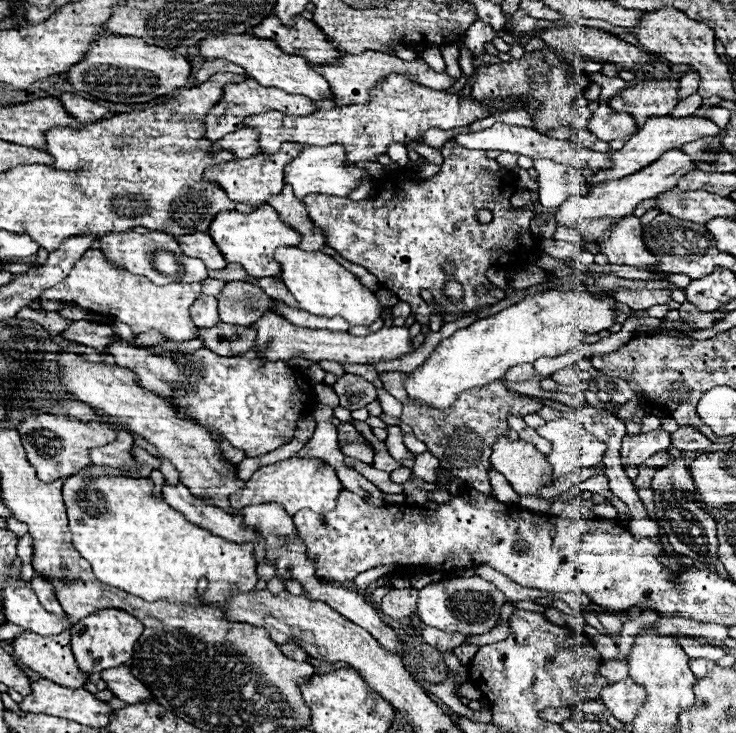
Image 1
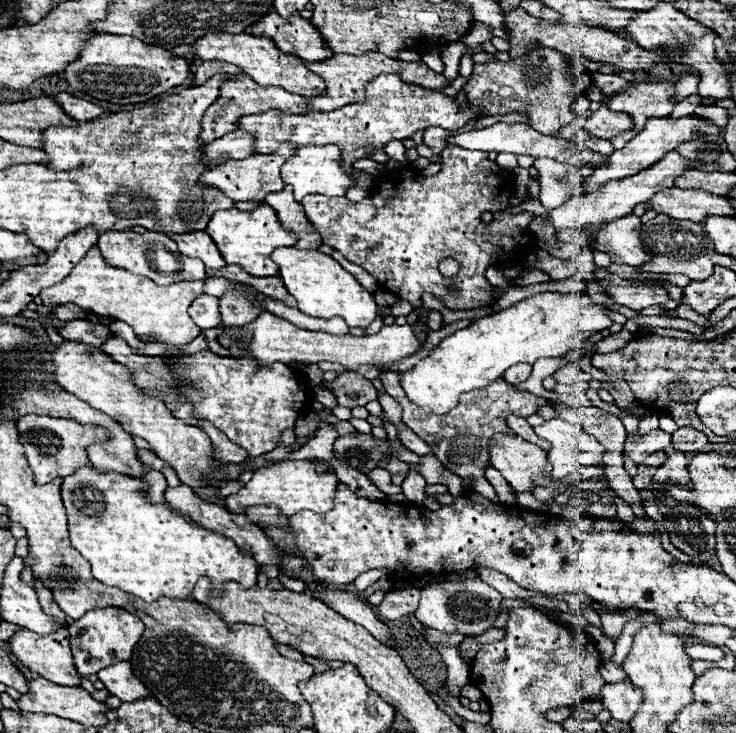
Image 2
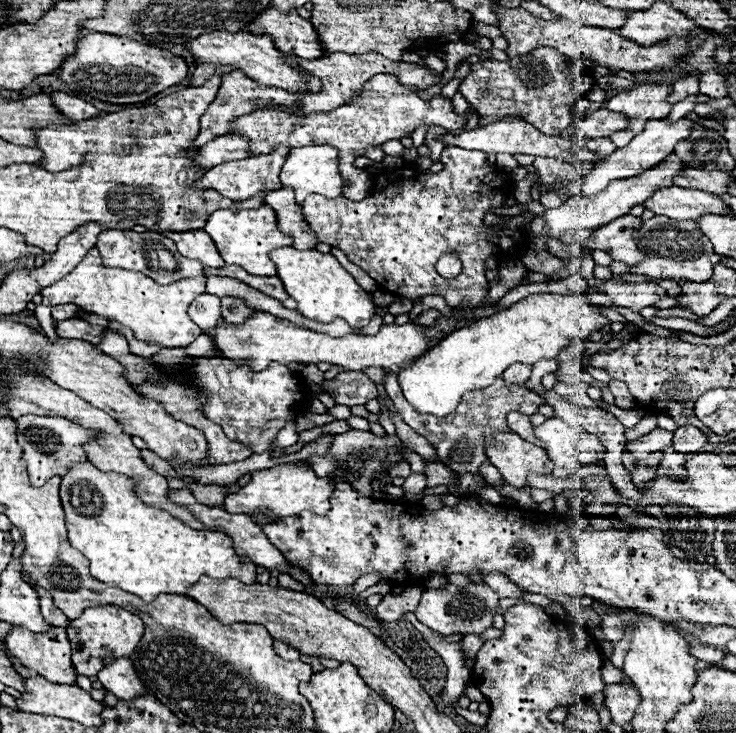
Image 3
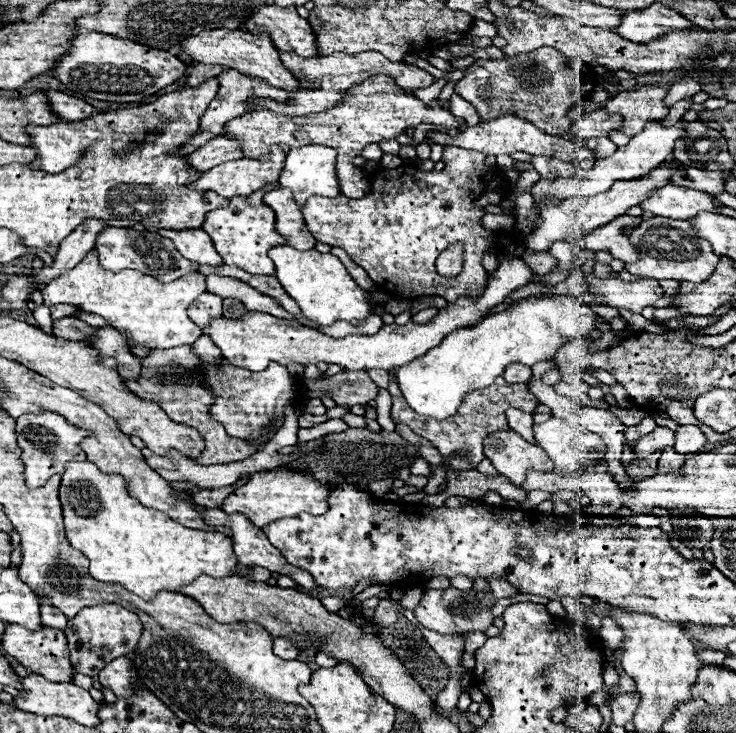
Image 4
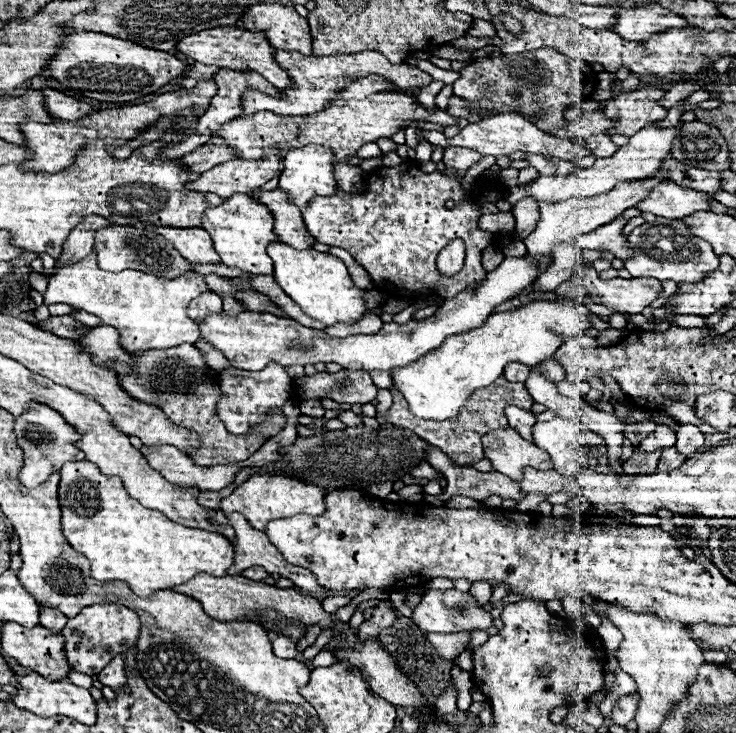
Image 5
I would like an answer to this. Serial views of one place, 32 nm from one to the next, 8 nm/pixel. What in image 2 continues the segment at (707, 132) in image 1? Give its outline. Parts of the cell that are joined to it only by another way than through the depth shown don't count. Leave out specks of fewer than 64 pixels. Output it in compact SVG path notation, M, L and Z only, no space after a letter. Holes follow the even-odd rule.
M688 116L680 118L680 120L670 120L670 118L652 118L652 120L648 120L642 132L638 132L622 150L614 150L608 156L606 164L594 168L592 174L588 178L584 178L584 182L582 182L584 194L592 194L592 192L604 188L604 184L610 182L610 180L628 178L628 176L634 176L634 174L650 168L652 164L660 162L664 158L664 154L672 152L676 148L676 144L682 144L684 140L694 140L694 132L718 134L720 128L708 124L708 120L704 120L704 118L688 118Z

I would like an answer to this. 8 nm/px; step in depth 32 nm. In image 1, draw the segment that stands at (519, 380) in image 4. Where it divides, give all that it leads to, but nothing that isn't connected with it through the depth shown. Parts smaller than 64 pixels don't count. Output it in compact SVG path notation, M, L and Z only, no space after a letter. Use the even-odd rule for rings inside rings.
M518 364L514 368L510 368L510 372L506 372L504 380L510 380L510 382L526 382L534 376L534 368L532 364Z

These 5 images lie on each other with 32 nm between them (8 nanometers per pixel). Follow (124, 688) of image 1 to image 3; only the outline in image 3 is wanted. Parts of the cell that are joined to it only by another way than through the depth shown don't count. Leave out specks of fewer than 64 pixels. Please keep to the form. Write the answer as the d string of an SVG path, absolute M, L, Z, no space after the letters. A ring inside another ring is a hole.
M118 658L98 672L98 680L120 700L132 700L146 692L128 658Z

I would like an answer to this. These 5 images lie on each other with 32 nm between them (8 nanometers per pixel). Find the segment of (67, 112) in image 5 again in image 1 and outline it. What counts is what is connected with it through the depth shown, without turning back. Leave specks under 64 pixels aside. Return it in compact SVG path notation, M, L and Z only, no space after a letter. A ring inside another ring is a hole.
M62 94L58 100L60 100L62 106L66 108L66 112L68 112L72 118L76 118L78 122L82 122L82 124L90 124L90 122L96 122L96 120L100 120L100 118L108 118L108 116L114 114L114 112L106 110L104 106L98 106L98 104L90 102L90 100L78 98L78 96L74 96L74 94Z

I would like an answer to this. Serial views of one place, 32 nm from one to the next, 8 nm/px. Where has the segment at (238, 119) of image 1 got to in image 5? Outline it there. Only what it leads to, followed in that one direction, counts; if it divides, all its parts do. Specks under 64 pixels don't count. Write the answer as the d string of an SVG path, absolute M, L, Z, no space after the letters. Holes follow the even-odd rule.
M220 68L220 72L216 72L214 76L212 76L212 80L218 84L218 92L216 92L216 96L212 98L212 102L210 102L210 108L198 118L198 122L196 122L196 126L192 128L192 130L184 130L184 138L182 138L182 142L172 142L172 144L168 144L162 152L160 152L160 158L164 158L164 160L172 160L172 158L176 158L176 156L184 156L184 154L188 154L188 152L192 152L192 150L196 150L198 146L204 146L210 138L212 138L212 132L216 132L216 128L220 128L220 124L224 124L224 122L228 122L228 120L232 120L232 118L236 118L238 114L240 114L240 96L242 96L242 92L246 90L246 88L260 88L262 92L268 92L268 94L278 94L278 90L272 86L272 84L268 84L268 80L264 80L260 74L256 74L256 72L240 72L240 70L228 70L228 68Z

